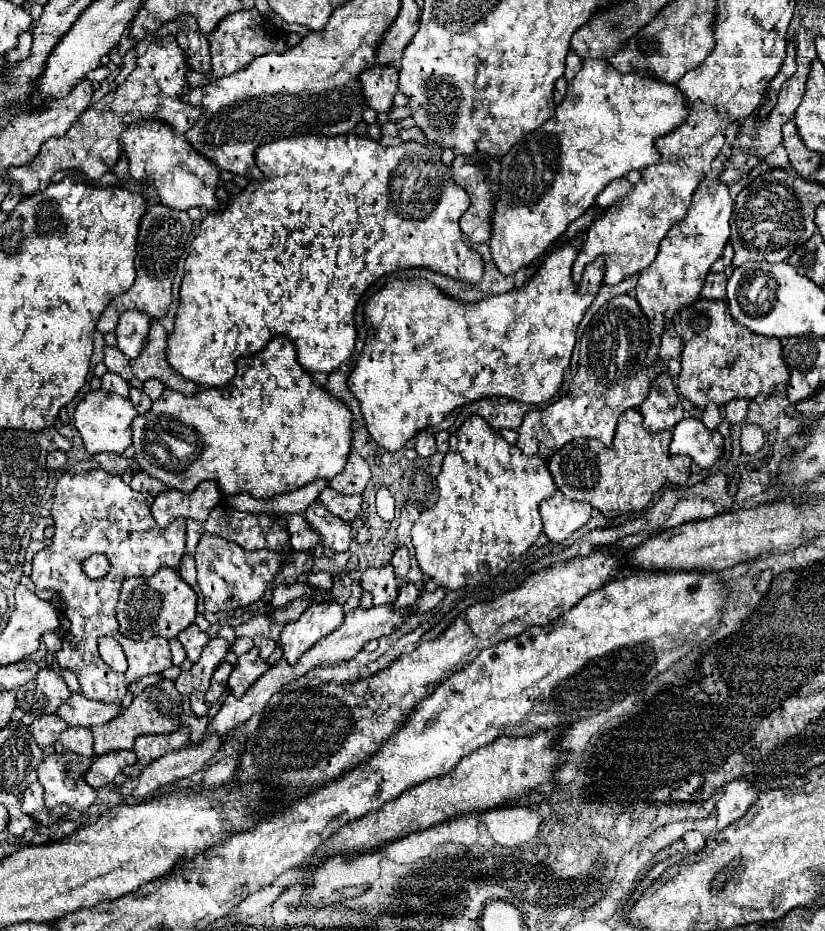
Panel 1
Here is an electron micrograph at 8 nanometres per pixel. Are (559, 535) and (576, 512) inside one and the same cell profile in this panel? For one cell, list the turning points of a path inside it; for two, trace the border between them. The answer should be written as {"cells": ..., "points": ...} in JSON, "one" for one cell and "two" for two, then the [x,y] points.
{"cells":"one","points":[[560,535]]}

